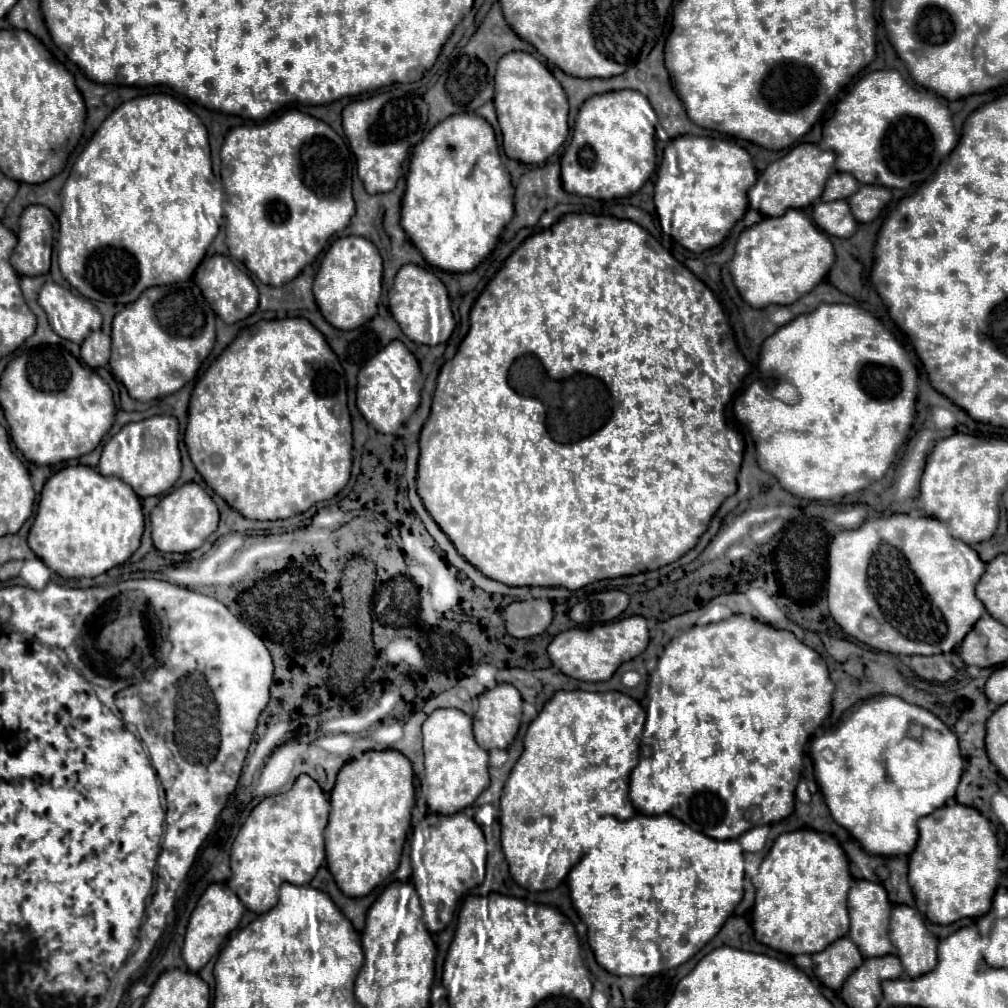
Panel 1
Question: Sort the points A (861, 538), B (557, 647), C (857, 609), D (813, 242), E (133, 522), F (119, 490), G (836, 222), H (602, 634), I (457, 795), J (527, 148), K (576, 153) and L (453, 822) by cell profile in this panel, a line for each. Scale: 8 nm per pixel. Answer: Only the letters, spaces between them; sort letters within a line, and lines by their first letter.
A C
B H
D
E F
G
I
J
K
L

